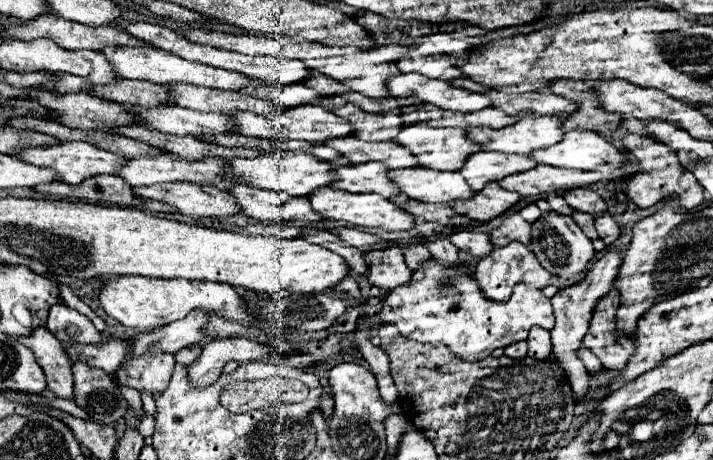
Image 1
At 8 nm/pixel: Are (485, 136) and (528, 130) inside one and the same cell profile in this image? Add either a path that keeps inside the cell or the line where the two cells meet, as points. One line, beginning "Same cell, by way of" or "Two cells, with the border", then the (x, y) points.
Same cell, by way of (508, 137)

